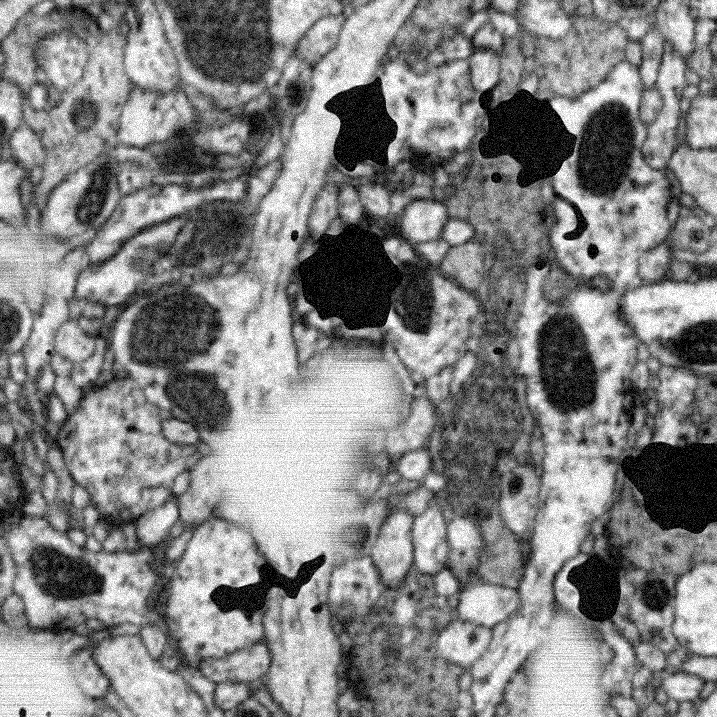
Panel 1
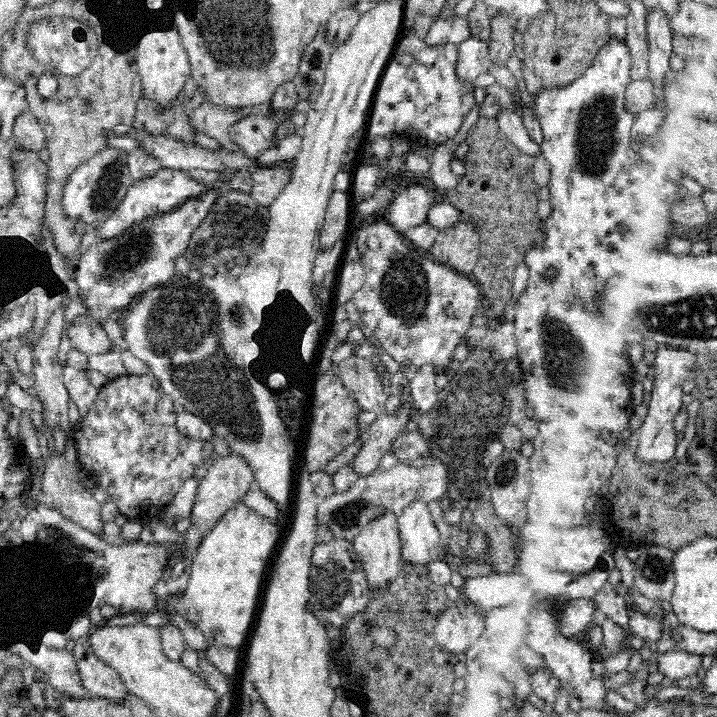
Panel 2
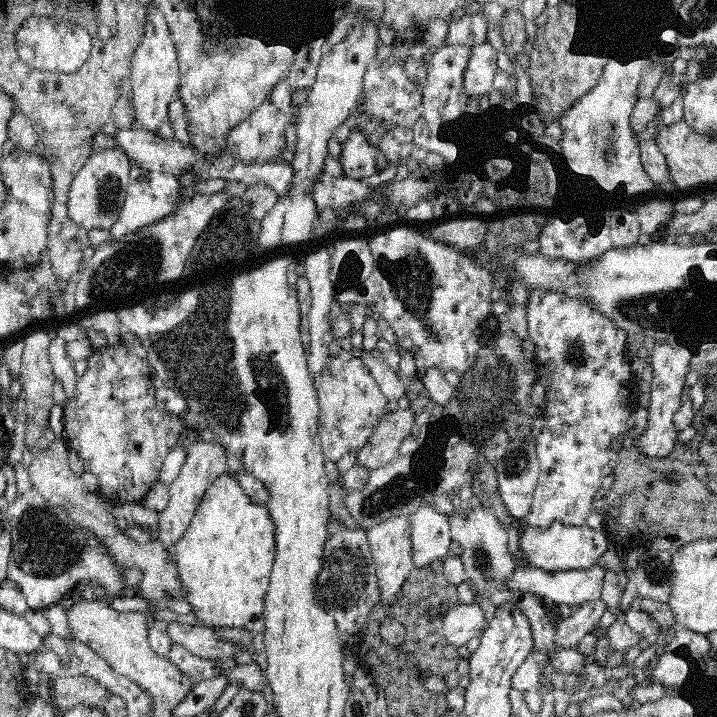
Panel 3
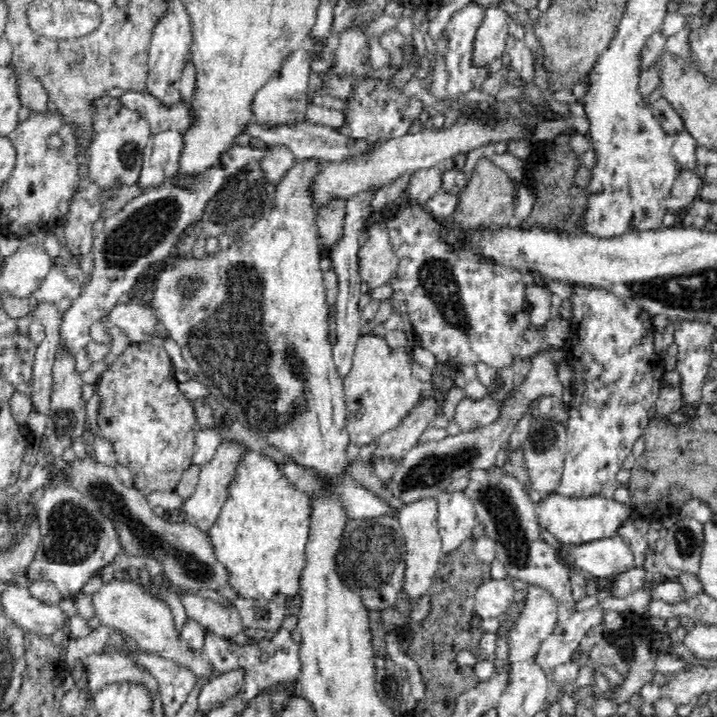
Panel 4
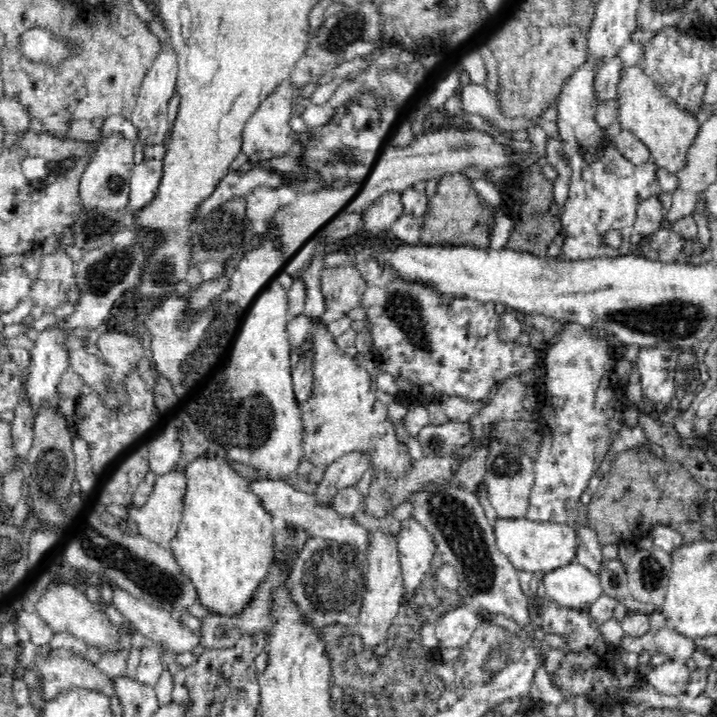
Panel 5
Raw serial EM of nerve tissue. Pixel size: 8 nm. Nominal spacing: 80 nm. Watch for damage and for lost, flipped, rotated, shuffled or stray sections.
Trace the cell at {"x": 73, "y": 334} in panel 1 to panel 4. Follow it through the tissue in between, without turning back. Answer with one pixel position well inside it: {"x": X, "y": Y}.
{"x": 138, "y": 322}

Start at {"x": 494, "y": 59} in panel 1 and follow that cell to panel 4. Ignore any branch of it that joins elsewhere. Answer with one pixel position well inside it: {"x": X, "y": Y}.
{"x": 491, "y": 39}

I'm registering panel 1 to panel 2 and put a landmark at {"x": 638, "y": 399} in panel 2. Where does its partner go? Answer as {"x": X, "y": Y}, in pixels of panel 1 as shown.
{"x": 638, "y": 425}

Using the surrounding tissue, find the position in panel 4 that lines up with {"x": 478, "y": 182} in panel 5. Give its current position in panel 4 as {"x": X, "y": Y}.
{"x": 510, "y": 160}

